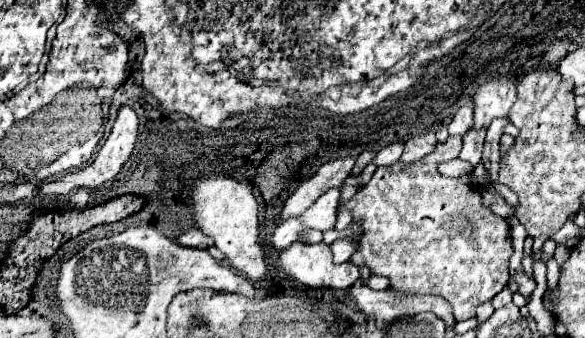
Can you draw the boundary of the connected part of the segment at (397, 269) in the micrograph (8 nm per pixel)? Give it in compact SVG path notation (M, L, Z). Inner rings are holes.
M455 136L447 138L445 144L437 144L437 150L419 162L395 162L387 168L377 168L377 174L373 174L373 184L369 182L363 186L347 204L341 204L339 208L351 210L353 218L363 222L363 232L357 235L358 249L350 258L353 264L369 266L373 274L387 276L393 290L409 294L439 294L453 304L457 320L469 320L475 316L475 308L479 304L489 302L499 290L507 286L513 244L509 224L481 204L481 194L477 188L459 182L457 178L445 178L437 172L439 162L457 158L459 152L461 138Z

